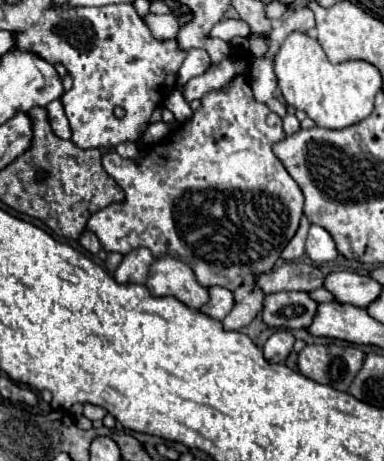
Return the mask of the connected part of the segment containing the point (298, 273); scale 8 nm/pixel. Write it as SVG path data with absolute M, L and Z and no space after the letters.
M284 263L282 267L272 269L272 273L254 275L254 285L262 293L278 293L278 291L314 291L322 287L324 273L314 265L306 263Z

